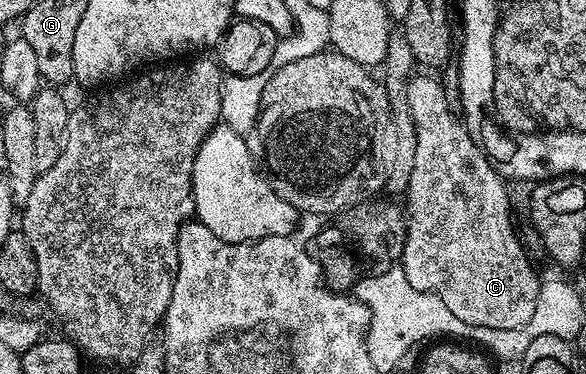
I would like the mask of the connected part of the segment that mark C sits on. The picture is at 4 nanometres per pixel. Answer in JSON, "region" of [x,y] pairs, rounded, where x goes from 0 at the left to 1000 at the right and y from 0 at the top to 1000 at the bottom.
{"region":[[[708,201],[693,230],[696,283],[703,283],[703,316],[710,326],[710,433],[703,433],[703,476],[689,516],[693,644],[689,647],[683,714],[689,722],[696,754],[703,754],[703,765],[710,765],[710,775],[741,783],[753,807],[765,818],[766,829],[771,829],[773,840],[785,850],[787,861],[795,861],[799,872],[833,874],[841,882],[881,882],[894,874],[908,850],[910,829],[915,826],[922,741],[918,743],[916,722],[904,709],[904,695],[898,687],[901,674],[887,639],[887,620],[884,631],[882,615],[877,612],[877,588],[870,580],[870,524],[863,516],[865,484],[852,471],[841,439],[836,436],[836,425],[811,385],[799,358],[794,329],[785,318],[783,302],[776,291],[775,299],[768,291],[768,267],[761,259],[759,241],[734,206],[739,201],[720,201],[727,203]]]}

